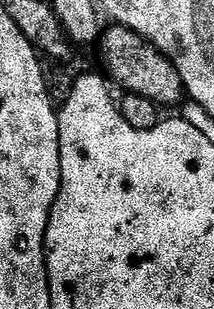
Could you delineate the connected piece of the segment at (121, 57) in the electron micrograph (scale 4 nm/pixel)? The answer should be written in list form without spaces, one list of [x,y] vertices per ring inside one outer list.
[[[112,27],[109,33],[107,30],[103,34],[98,49],[104,52],[104,65],[109,73],[107,76],[112,76],[121,85],[121,90],[142,95],[161,107],[176,105],[180,100],[185,100],[184,81],[180,78],[176,66],[134,30]]]

